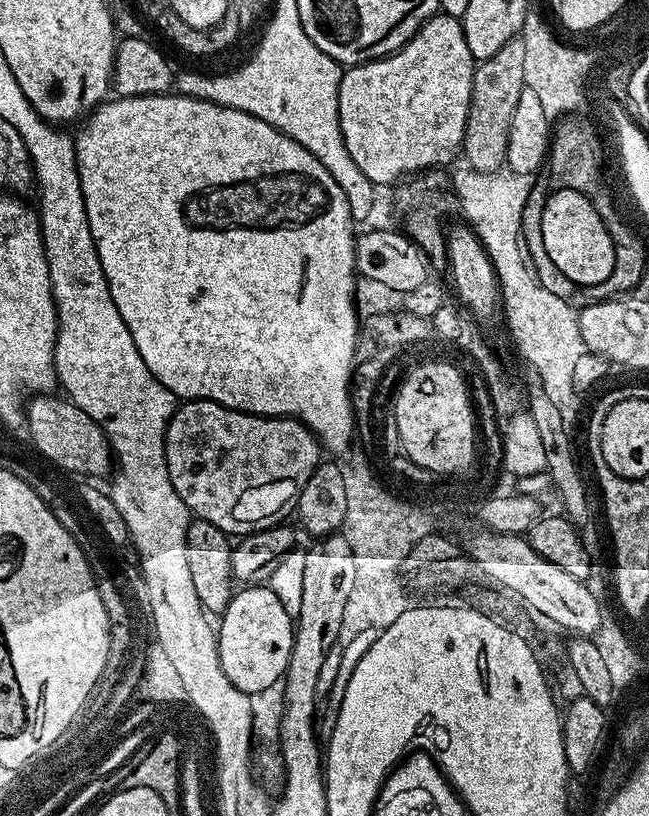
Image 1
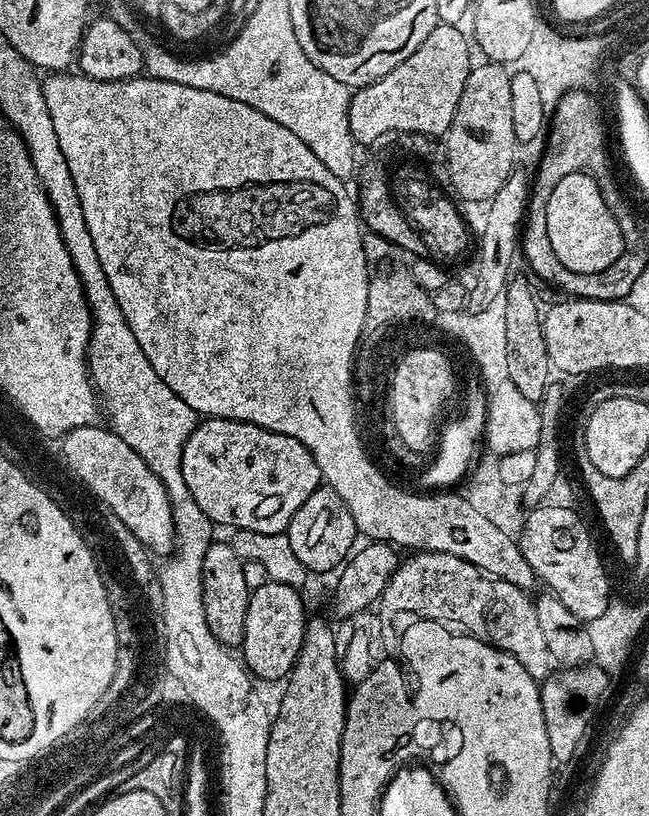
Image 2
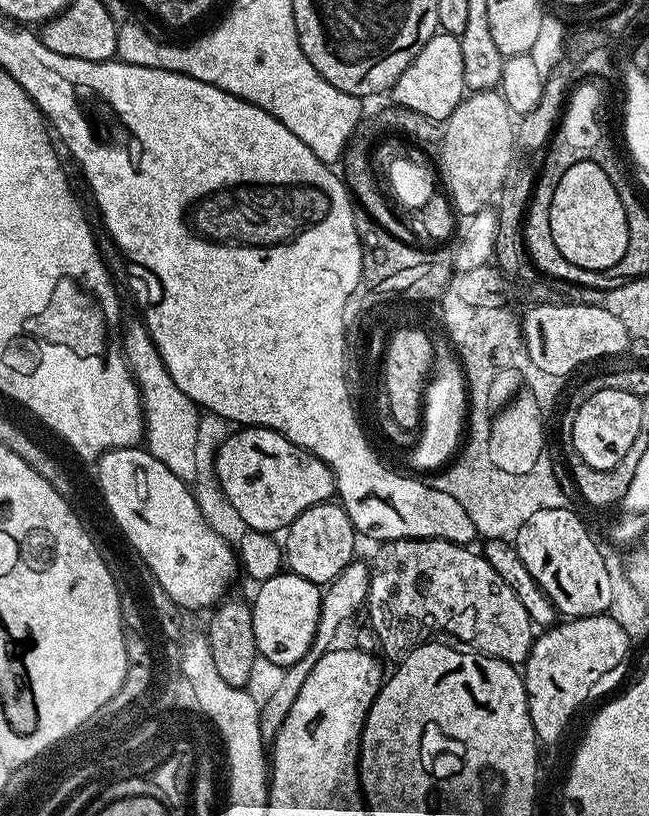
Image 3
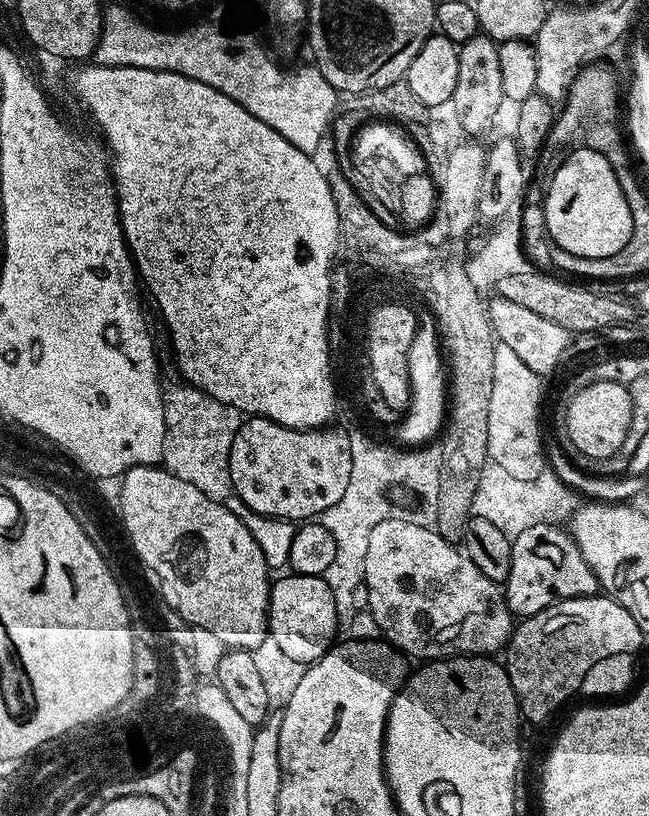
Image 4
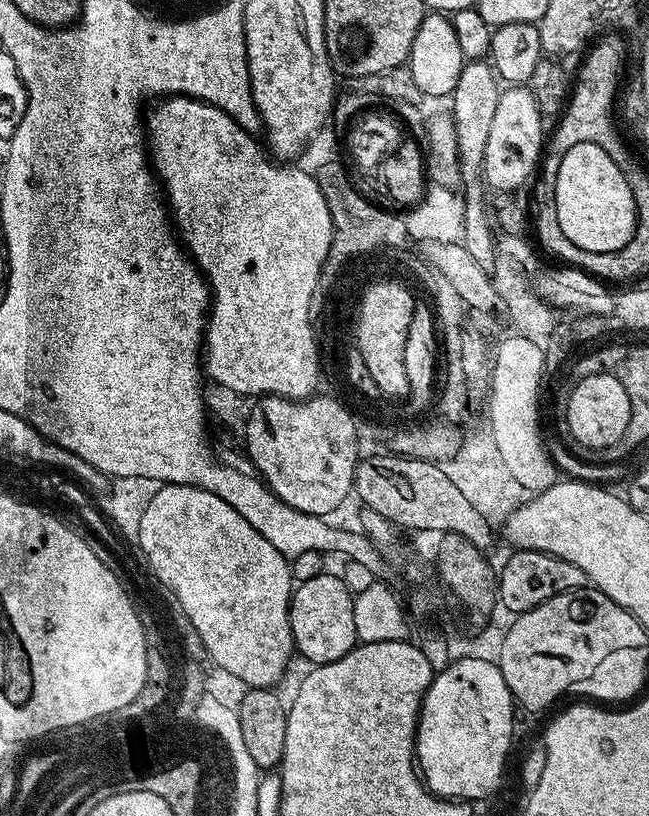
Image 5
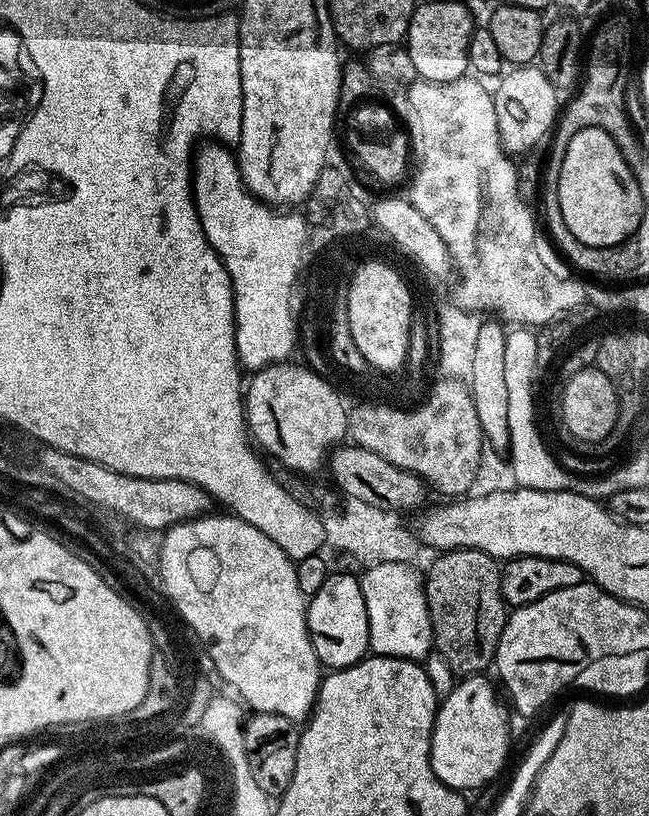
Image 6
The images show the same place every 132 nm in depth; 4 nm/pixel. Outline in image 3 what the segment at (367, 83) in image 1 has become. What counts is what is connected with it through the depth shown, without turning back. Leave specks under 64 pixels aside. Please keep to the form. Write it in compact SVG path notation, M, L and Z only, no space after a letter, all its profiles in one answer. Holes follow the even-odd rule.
M437 31L435 36L422 46L418 58L406 66L398 82L390 90L390 96L397 100L400 108L409 108L437 122L447 120L466 95L463 80L463 60L460 37L448 32Z

